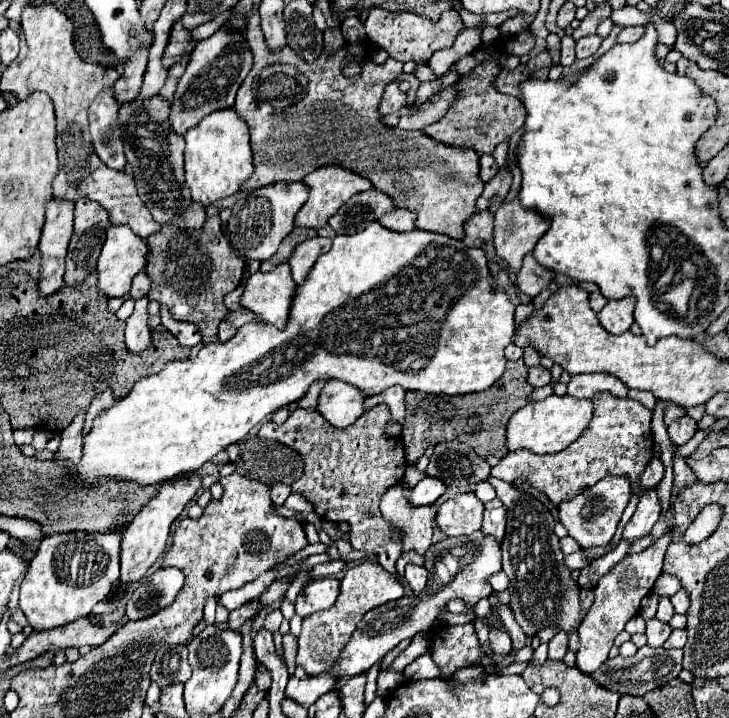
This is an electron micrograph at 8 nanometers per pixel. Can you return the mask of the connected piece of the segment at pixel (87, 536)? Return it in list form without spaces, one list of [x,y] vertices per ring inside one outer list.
[[[70,531],[70,533],[46,535],[36,551],[36,557],[30,561],[30,567],[20,585],[20,609],[26,615],[32,629],[46,631],[46,629],[68,625],[80,617],[86,617],[98,601],[102,601],[110,595],[114,581],[120,579],[118,555],[120,555],[120,533],[104,535],[104,533]]]

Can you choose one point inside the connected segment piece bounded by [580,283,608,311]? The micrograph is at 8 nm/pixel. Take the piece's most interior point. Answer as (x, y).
(597, 300)

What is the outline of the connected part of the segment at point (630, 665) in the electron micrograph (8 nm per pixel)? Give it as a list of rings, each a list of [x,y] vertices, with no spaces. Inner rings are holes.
[[[642,647],[638,649],[638,653],[630,659],[608,659],[600,669],[596,669],[596,673],[592,673],[594,681],[598,681],[598,685],[616,691],[616,693],[628,693],[628,695],[646,695],[648,691],[668,683],[670,679],[676,679],[682,671],[682,649],[652,649],[652,647]]]

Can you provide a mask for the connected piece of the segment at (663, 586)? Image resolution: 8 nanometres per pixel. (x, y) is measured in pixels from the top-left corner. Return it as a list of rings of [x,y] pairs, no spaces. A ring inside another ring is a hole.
[[[660,575],[656,579],[656,585],[654,585],[654,593],[656,595],[664,595],[664,597],[670,597],[672,593],[676,593],[680,589],[680,579],[672,577],[672,575]]]

